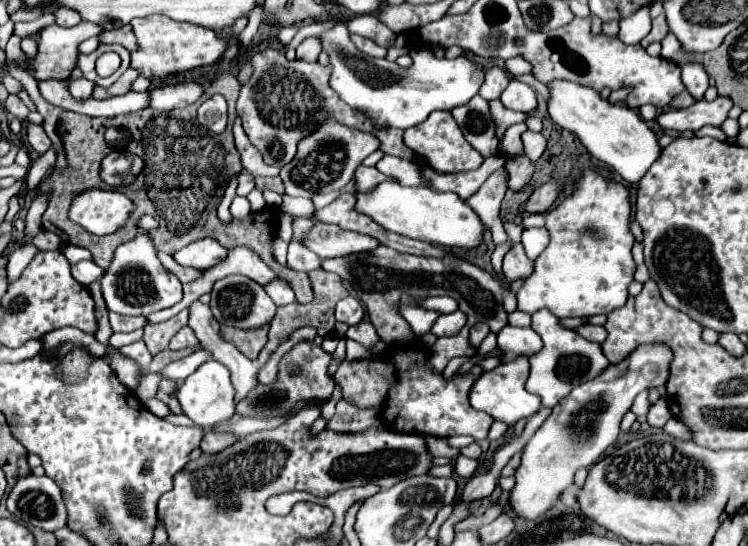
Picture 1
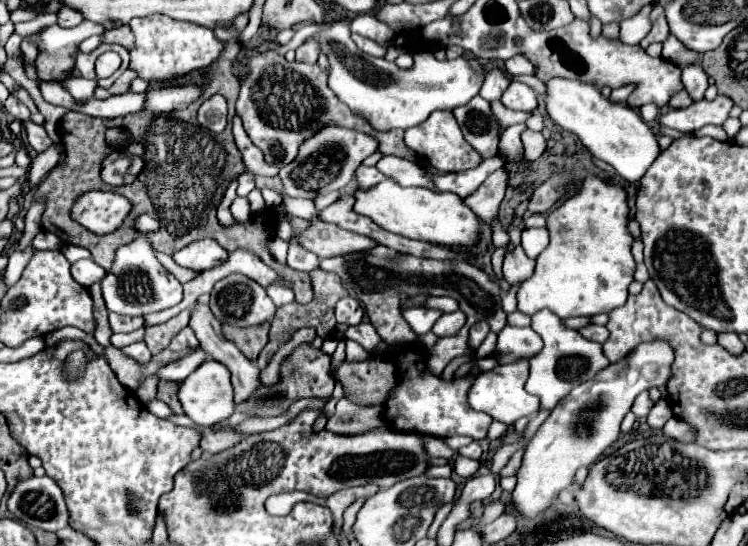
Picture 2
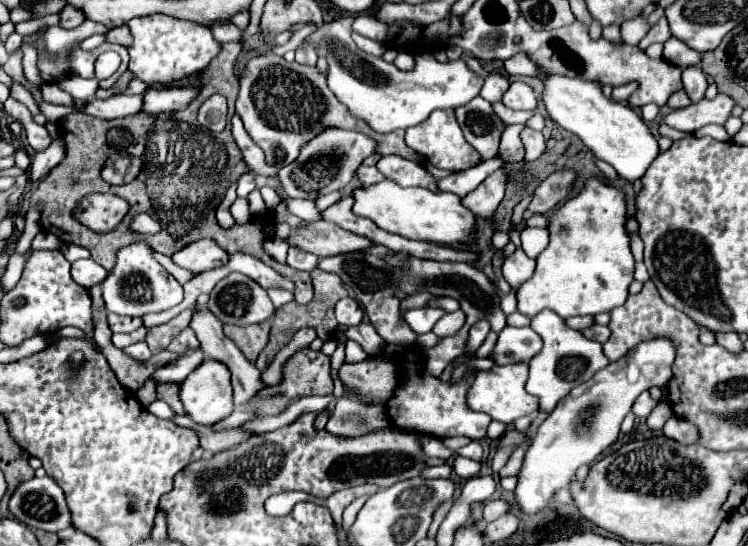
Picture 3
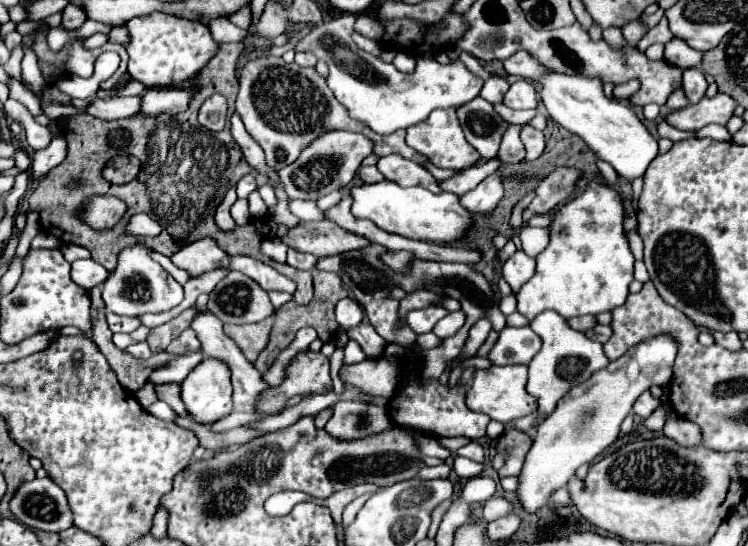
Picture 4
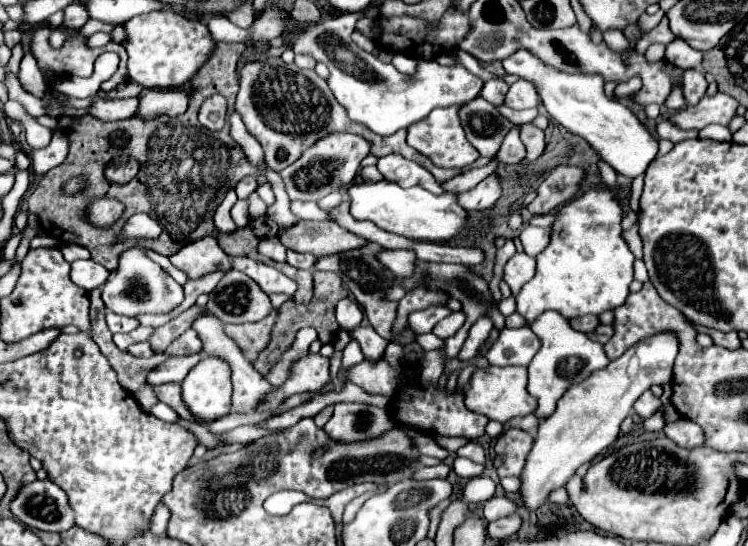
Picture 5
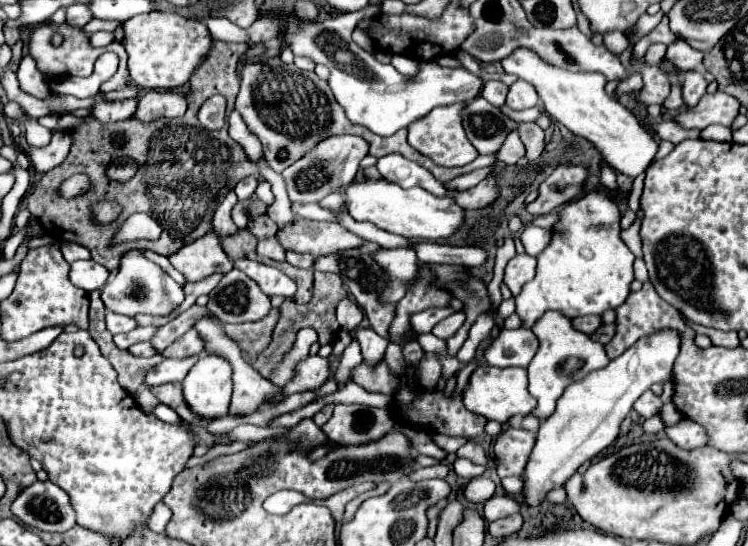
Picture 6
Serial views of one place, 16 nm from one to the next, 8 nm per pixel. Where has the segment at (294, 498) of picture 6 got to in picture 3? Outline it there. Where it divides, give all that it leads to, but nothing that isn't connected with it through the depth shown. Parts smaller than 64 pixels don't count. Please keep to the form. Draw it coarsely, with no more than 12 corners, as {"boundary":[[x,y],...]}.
{"boundary":[[280,492],[266,500],[268,514],[288,514],[306,492]]}

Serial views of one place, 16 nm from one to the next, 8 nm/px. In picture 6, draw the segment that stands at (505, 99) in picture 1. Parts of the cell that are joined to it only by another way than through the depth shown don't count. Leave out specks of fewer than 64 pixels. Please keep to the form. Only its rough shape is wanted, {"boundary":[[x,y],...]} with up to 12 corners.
{"boundary":[[524,80],[510,86],[506,106],[524,110],[538,104],[536,90]]}

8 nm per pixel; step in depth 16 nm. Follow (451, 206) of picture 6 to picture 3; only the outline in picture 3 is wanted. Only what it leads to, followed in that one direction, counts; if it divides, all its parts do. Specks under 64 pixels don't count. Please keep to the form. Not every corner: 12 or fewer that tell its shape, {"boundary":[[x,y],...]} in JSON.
{"boundary":[[392,180],[354,188],[352,212],[382,230],[450,246],[474,214],[450,192]]}

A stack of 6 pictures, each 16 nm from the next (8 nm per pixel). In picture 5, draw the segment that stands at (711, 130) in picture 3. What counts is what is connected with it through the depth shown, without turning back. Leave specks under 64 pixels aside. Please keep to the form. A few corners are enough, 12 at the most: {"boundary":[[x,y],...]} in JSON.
{"boundary":[[717,124],[699,131],[699,138],[732,141],[728,127]]}

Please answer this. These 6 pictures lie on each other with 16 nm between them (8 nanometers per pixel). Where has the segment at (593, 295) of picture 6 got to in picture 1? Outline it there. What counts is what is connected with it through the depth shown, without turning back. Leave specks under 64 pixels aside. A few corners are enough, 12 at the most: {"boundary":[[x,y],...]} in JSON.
{"boundary":[[592,170],[546,214],[518,310],[608,314],[634,280],[628,188]]}

